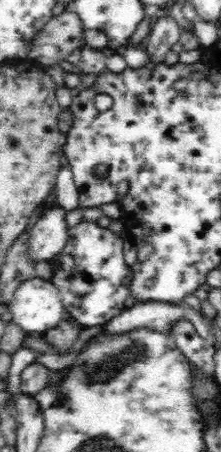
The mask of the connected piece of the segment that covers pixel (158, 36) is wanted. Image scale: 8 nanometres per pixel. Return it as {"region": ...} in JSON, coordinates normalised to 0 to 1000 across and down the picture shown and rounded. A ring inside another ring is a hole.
{"region":[[[769,35],[706,38],[647,106],[706,135],[742,135],[751,117],[805,93],[819,66]]]}

